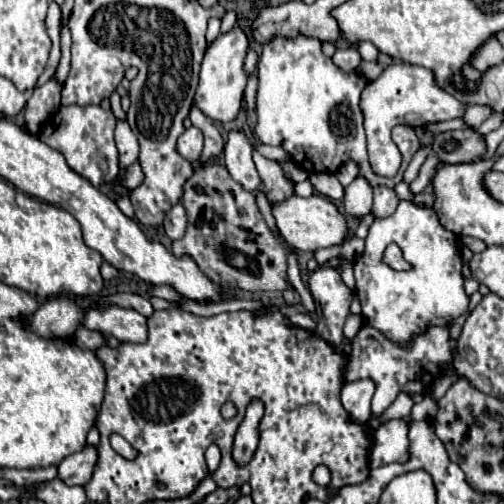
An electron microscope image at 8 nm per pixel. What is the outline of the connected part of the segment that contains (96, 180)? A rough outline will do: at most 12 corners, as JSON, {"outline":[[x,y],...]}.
{"outline":[[60,107],[40,141],[94,187],[118,175],[116,117]]}

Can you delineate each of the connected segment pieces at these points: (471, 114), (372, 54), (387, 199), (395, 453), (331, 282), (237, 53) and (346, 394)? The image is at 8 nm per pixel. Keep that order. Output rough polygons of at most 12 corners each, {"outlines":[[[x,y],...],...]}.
{"outlines":[[[466,107],[462,121],[478,129],[488,117],[488,107]],[[368,41],[358,45],[364,61],[378,61],[378,49]],[[374,187],[372,213],[378,219],[390,217],[398,197],[390,187]],[[408,419],[374,431],[370,465],[408,459]],[[318,267],[310,275],[316,301],[314,333],[340,347],[354,293],[340,273]],[[236,25],[206,49],[194,105],[212,121],[240,111],[248,33]],[[370,379],[344,383],[342,407],[354,423],[370,419],[374,383]]]}

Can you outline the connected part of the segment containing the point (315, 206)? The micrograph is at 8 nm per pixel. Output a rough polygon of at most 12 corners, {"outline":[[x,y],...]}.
{"outline":[[320,195],[272,203],[282,239],[298,251],[346,237],[346,215]]}

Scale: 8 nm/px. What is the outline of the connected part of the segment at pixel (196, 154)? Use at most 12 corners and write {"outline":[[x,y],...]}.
{"outline":[[188,127],[176,143],[176,151],[190,163],[198,163],[204,135]]}

